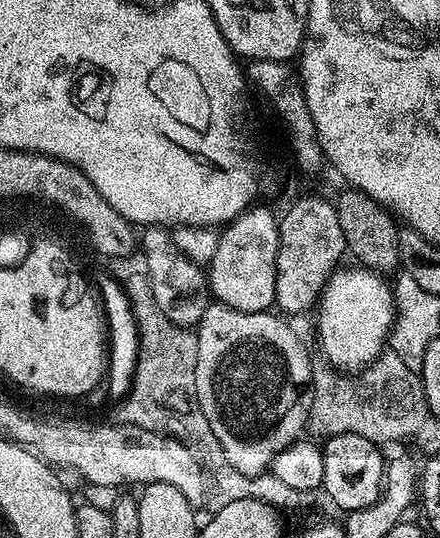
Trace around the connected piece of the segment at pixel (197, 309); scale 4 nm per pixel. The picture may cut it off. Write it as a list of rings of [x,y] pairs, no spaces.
[[[146,227],[139,238],[141,253],[146,260],[147,275],[153,290],[157,308],[173,320],[173,324],[188,328],[198,327],[209,301],[209,278],[204,267],[198,266],[171,239],[171,230],[161,227]]]

